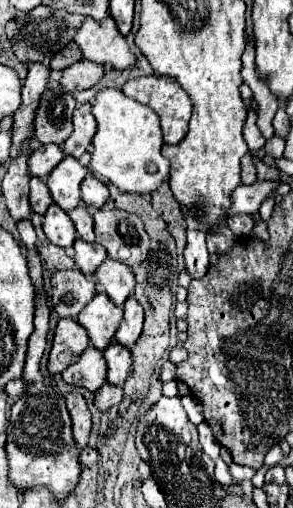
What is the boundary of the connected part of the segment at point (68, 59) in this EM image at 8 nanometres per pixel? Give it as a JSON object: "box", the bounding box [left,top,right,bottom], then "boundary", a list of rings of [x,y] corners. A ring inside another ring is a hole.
{"box":[50,42,82,72],"boundary":[[[70,42],[64,50],[60,50],[56,56],[52,56],[52,62],[50,62],[50,68],[56,70],[56,72],[62,72],[64,68],[76,64],[78,60],[82,58],[82,52],[78,48],[76,42]]]}

